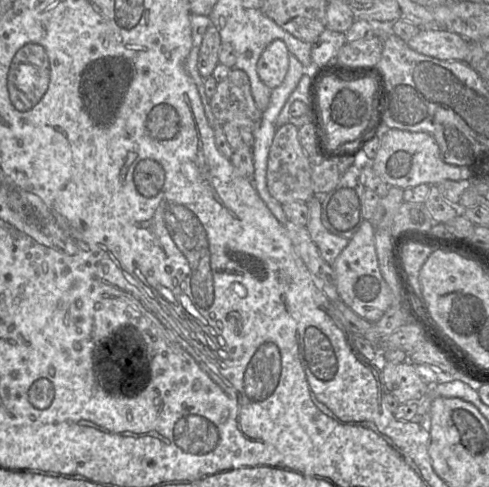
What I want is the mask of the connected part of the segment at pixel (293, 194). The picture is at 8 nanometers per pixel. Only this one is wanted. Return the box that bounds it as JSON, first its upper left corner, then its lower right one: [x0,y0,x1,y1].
[266,123,313,204]

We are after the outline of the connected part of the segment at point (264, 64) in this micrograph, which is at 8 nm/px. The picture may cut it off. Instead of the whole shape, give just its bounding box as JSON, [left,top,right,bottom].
[257,40,290,89]

